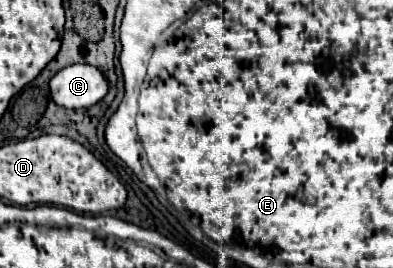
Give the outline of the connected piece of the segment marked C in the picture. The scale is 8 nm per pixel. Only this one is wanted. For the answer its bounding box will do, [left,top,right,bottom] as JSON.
[50,64,108,108]

